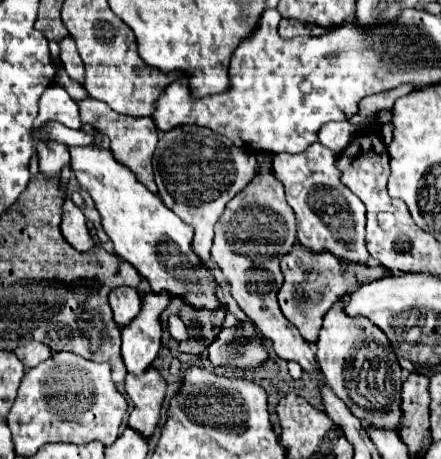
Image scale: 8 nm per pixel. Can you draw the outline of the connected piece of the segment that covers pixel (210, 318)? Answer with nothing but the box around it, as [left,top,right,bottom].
[166,299,224,345]

